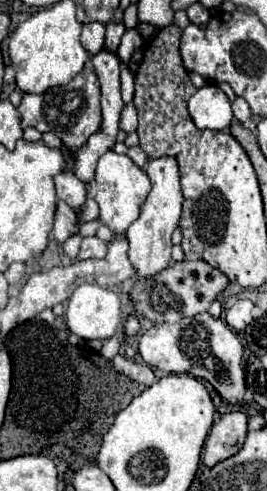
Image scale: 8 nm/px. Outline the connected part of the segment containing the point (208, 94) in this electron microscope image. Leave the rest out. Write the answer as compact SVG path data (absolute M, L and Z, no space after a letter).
M205 84L189 100L189 114L197 128L223 130L231 124L233 112L227 96L215 84Z

